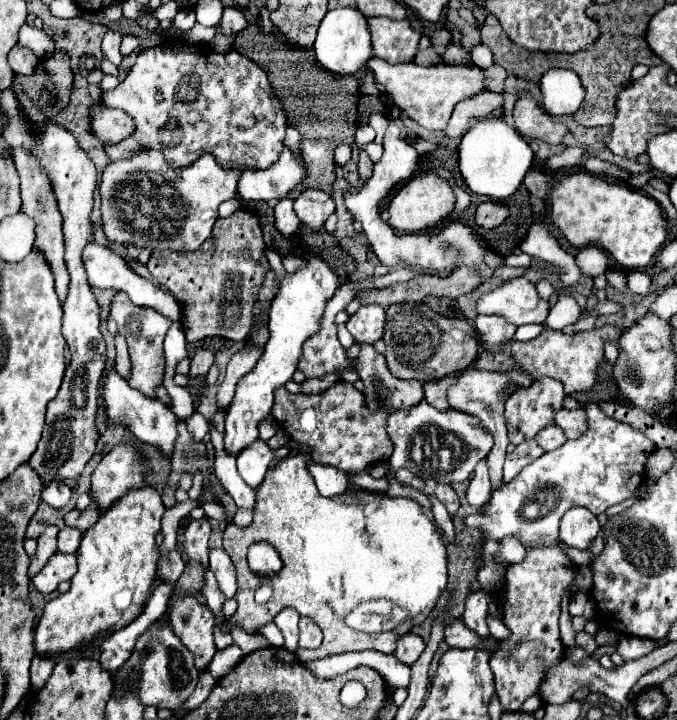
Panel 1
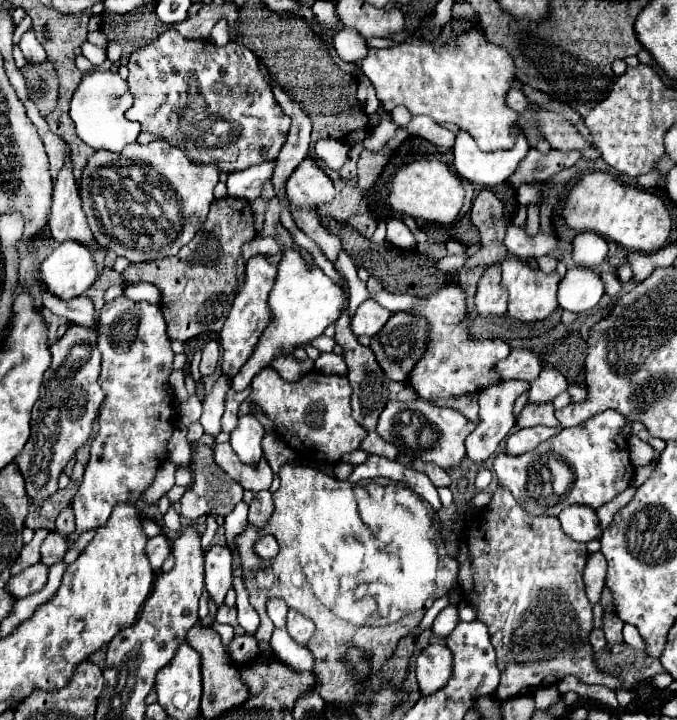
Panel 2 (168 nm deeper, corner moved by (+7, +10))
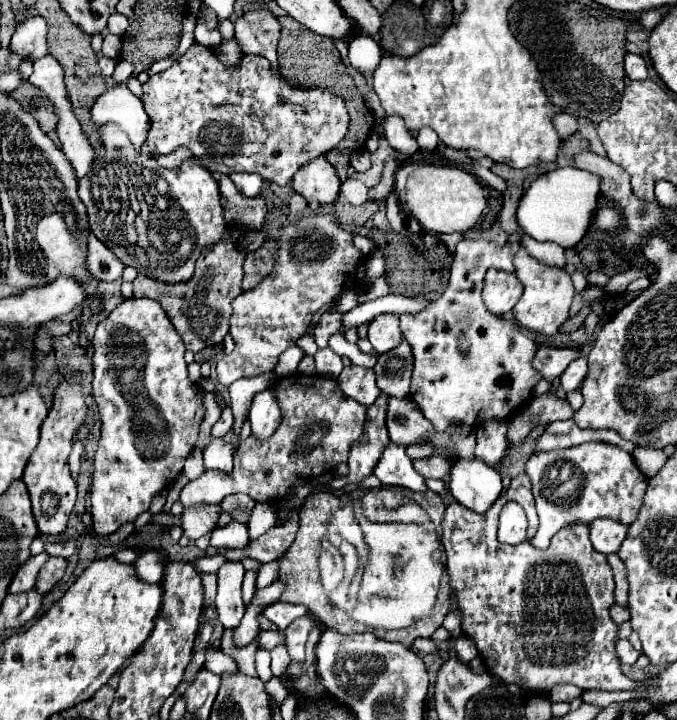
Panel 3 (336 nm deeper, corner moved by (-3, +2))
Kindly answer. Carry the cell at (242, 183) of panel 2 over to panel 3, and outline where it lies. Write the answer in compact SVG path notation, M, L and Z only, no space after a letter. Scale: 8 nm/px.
M236 172L236 174L230 174L236 190L242 194L242 196L248 196L248 198L254 198L258 196L264 180L258 176L258 174L246 174L246 172Z

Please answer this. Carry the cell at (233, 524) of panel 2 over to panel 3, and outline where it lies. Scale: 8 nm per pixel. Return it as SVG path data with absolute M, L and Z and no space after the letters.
M256 650L256 670L262 682L268 682L270 678L274 678L272 670L270 670L270 652L268 650Z

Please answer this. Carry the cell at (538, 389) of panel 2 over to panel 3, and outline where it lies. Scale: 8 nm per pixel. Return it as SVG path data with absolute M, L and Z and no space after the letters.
M578 358L574 362L570 362L570 366L566 368L566 372L560 376L560 384L566 392L572 392L572 390L578 390L584 376L588 372L588 364L586 364L586 358Z

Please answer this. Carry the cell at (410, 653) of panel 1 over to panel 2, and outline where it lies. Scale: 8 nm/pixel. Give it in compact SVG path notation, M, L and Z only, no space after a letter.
M430 644L426 652L420 652L416 658L416 676L422 694L432 694L440 690L452 674L452 658L448 646Z

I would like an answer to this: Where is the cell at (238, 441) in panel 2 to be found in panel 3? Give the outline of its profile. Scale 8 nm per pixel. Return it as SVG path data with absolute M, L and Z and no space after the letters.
M270 386L264 392L258 392L252 400L250 408L252 434L260 440L270 438L282 422L282 412L276 402L276 386Z

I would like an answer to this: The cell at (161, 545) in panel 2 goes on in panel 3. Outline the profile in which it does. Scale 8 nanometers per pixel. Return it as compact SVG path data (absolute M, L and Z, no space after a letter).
M148 550L148 552L142 552L134 562L132 562L134 570L136 570L136 576L142 580L142 582L148 582L148 584L158 584L162 574L164 574L164 556L156 550Z

